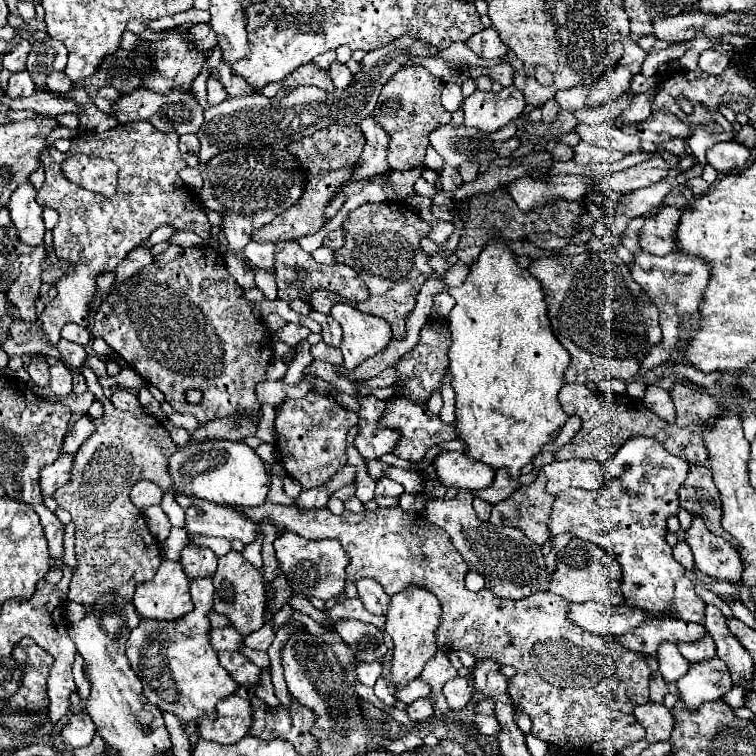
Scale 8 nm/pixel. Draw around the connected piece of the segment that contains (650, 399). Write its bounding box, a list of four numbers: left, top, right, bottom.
[643,386,675,420]

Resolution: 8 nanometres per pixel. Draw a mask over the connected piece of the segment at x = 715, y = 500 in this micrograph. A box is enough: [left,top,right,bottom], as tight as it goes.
[679,464,737,548]

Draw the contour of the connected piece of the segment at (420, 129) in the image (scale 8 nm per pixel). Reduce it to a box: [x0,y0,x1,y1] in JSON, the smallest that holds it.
[373,66,451,170]

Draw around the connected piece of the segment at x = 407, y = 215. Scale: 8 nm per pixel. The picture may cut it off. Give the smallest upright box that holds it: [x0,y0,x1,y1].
[337,202,431,338]

